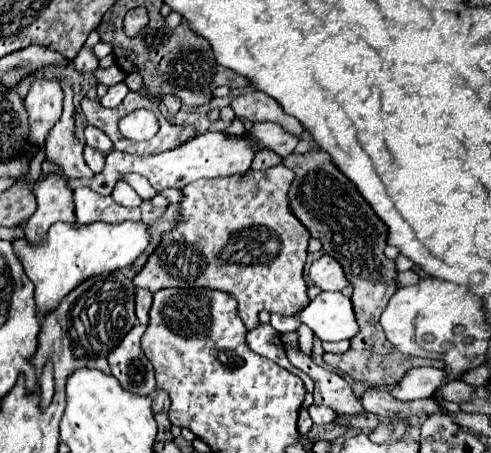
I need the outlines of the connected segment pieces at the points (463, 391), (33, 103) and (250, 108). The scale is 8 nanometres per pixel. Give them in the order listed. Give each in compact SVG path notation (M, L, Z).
M453 380L453 382L449 382L449 384L445 384L443 388L441 388L441 396L445 398L445 400L451 400L451 402L463 402L463 400L467 400L467 398L471 398L475 392L473 392L473 388L469 386L469 384L465 384L463 380Z
M35 80L23 104L29 116L29 146L43 148L47 132L61 118L63 90L55 80Z
M245 92L231 102L231 108L233 108L235 116L243 118L243 120L275 122L275 124L281 124L287 132L297 137L300 137L304 131L299 120L295 120L293 116L287 116L283 112L281 104L263 92Z

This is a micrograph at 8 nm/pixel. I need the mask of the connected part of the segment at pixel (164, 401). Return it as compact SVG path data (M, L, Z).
M159 390L153 398L153 414L159 414L159 412L167 412L169 410L169 396L167 392Z

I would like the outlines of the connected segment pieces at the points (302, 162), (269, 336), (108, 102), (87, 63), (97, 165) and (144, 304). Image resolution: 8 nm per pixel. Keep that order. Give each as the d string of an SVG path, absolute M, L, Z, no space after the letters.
M323 150L291 154L283 158L283 164L295 172L291 184L289 202L293 214L309 230L313 238L319 238L323 252L333 256L345 270L347 280L353 286L353 310L359 322L359 334L351 338L351 348L345 354L325 354L323 360L337 372L351 376L355 382L363 382L371 388L385 388L397 384L403 374L415 366L441 366L439 360L425 360L403 356L395 346L383 336L379 328L379 316L387 306L389 298L399 290L397 268L383 250L387 246L387 224L373 212L367 200L359 194L357 186L335 166L331 156Z
M259 324L255 330L249 330L249 332L247 332L247 344L249 344L249 348L251 348L253 352L257 352L257 354L261 354L261 356L265 356L265 358L269 358L269 350L271 350L271 358L273 358L279 366L283 366L283 368L287 368L289 372L297 374L297 376L303 380L305 388L307 388L309 392L313 392L313 380L311 380L303 370L295 368L295 366L287 360L285 348L283 348L283 342L281 342L281 334L279 334L277 330L273 330L271 324Z
M119 82L119 84L115 84L115 86L109 86L109 90L107 90L107 94L101 98L101 102L103 102L105 108L115 108L115 106L121 104L121 100L127 96L127 92L129 92L127 84L125 84L125 82Z
M81 48L79 56L73 60L73 66L77 72L95 72L97 70L97 58L89 48Z
M85 146L85 162L87 162L87 166L97 174L99 170L103 170L103 164L105 164L105 156L103 154L99 154L99 152L95 152L93 148L89 148L89 146Z
M137 288L135 290L135 314L137 314L137 320L141 324L147 324L149 308L151 308L151 292L147 292L143 288Z

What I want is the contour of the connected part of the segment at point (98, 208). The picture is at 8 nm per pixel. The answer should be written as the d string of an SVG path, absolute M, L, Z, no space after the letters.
M87 186L75 188L73 196L75 196L75 216L79 224L91 224L97 220L121 222L141 218L141 208L123 208L115 204L111 196L99 196Z

